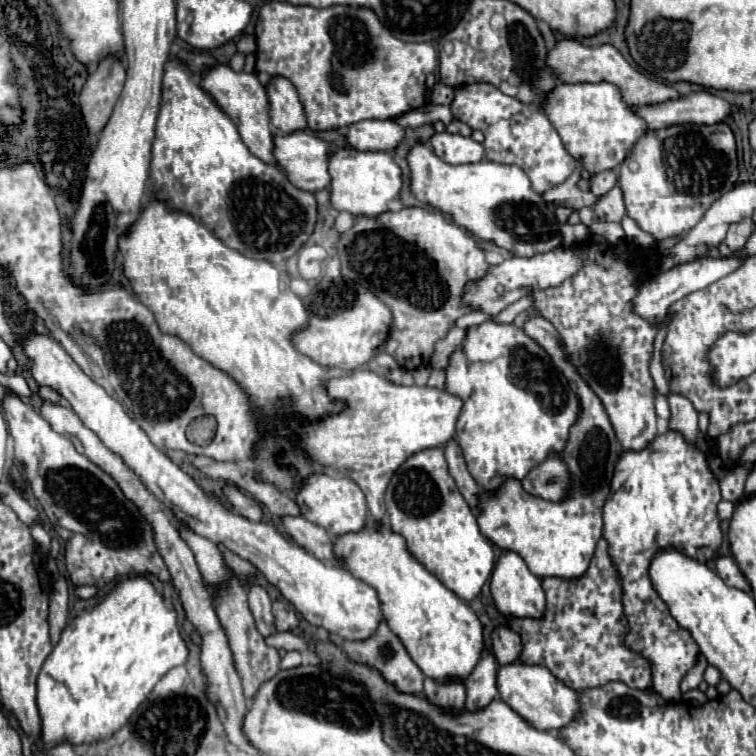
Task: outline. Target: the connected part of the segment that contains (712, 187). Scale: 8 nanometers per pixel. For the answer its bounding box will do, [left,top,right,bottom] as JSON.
[619,122,737,240]

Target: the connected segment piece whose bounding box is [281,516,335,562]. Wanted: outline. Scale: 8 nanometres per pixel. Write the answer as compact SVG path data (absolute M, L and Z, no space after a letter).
M283 516L281 524L283 524L285 536L289 536L305 552L309 552L319 560L335 562L335 556L331 552L333 540L331 536L327 536L327 532L323 532L323 528L305 520L303 516Z

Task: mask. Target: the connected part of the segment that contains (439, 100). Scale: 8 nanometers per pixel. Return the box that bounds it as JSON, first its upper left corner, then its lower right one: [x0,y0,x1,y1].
[430,82,454,105]

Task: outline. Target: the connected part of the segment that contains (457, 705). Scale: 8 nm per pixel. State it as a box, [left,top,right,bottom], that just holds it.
[423,678,465,712]

